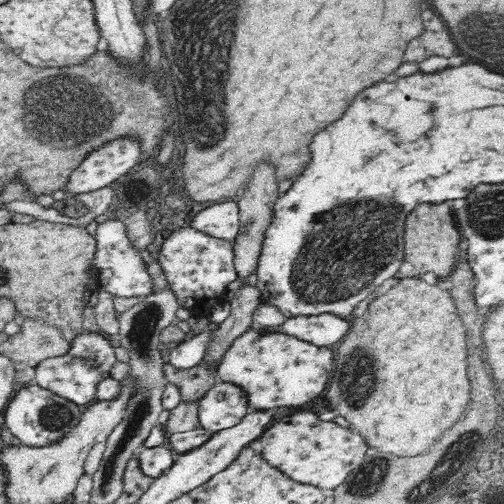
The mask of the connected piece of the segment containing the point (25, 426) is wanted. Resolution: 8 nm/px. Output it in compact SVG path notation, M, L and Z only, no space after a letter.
M29 383L17 392L5 410L5 424L10 432L26 446L52 446L72 432L80 422L82 412L78 405Z

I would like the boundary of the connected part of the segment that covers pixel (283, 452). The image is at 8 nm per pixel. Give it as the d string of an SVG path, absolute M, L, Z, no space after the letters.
M302 412L294 416L286 416L278 420L274 426L262 433L260 442L264 446L262 456L266 462L296 482L334 489L340 485L350 471L364 465L364 455L368 446L361 435L354 430L334 422L324 422L318 419L316 413Z

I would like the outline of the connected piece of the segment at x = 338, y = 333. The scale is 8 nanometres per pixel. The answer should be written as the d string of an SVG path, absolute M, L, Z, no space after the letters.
M333 312L322 314L300 314L287 318L284 324L267 327L267 332L284 332L316 346L335 346L351 328L351 318L338 316Z

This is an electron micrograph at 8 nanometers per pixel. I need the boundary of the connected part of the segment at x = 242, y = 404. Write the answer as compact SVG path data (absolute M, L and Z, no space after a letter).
M216 379L200 400L199 426L215 433L238 424L251 409L249 394L243 386Z

